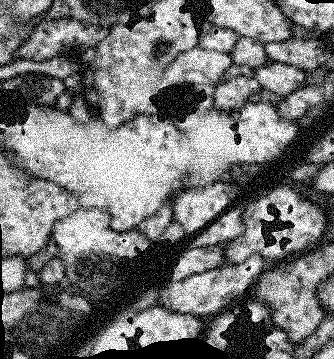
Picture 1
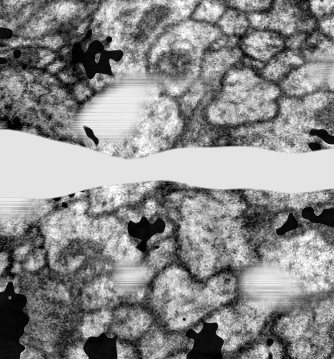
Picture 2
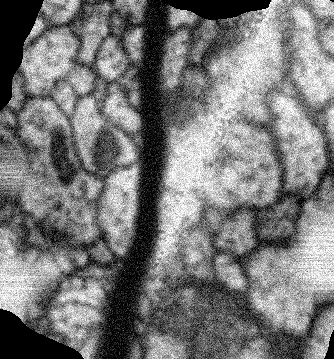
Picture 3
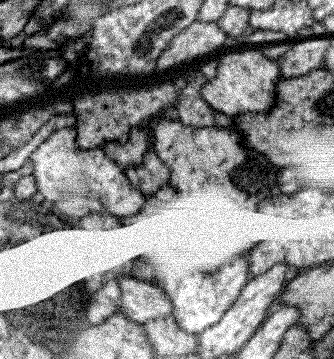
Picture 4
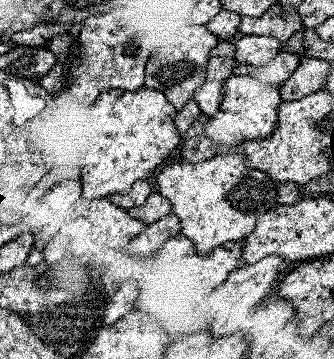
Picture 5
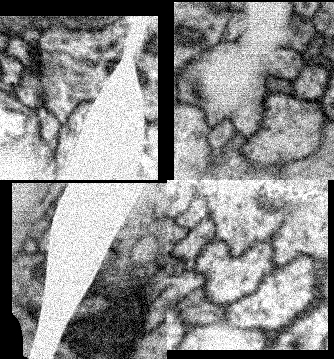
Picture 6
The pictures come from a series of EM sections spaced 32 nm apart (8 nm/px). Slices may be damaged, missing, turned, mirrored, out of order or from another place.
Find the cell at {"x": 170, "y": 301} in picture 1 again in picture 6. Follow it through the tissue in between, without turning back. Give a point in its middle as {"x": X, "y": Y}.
{"x": 285, "y": 294}

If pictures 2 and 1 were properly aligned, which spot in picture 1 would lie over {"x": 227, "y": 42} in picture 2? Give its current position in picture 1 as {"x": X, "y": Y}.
{"x": 243, "y": 71}

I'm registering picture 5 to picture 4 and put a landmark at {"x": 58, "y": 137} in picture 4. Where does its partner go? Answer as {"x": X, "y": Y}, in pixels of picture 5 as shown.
{"x": 60, "y": 186}

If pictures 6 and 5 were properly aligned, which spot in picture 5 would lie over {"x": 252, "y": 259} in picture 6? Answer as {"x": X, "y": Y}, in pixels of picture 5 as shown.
{"x": 224, "y": 256}

